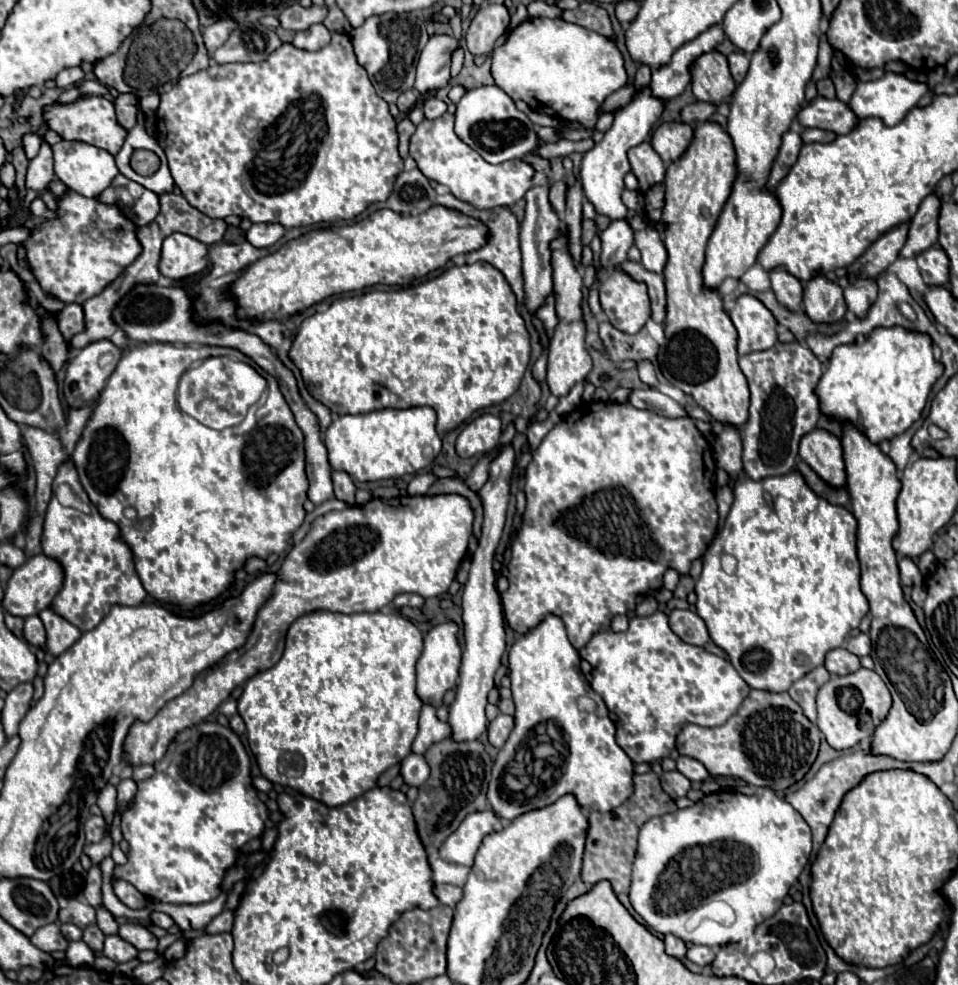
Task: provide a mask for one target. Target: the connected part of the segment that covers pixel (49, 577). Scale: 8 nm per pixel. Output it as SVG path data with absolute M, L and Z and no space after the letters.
M43 553L41 555L35 555L35 557L29 557L27 563L19 569L13 571L5 591L3 591L3 609L11 615L17 615L17 617L29 617L29 615L37 615L39 611L47 609L49 603L53 601L55 593L61 589L63 585L63 569L61 565L51 559L51 557L45 557Z

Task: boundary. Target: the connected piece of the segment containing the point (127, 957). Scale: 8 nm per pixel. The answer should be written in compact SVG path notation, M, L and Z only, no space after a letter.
M109 935L105 937L105 949L103 955L113 959L115 963L125 963L137 957L137 949L133 945L127 945L127 941L123 941L119 935Z

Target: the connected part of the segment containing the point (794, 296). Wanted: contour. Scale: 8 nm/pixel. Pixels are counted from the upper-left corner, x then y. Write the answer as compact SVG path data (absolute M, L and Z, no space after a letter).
M779 269L779 273L771 273L771 289L783 307L789 311L801 311L803 285L801 281L795 281L791 273L783 273L783 269Z

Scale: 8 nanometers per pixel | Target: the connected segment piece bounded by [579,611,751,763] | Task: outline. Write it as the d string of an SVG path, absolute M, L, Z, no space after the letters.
M657 611L651 617L635 617L629 621L629 629L625 633L599 633L595 635L587 647L579 651L579 655L591 663L593 691L605 701L607 709L619 717L617 721L617 743L631 757L633 763L653 763L669 757L675 749L675 737L685 723L695 723L701 727L717 727L723 725L749 695L747 683L735 673L733 665L723 657L703 651L701 647L687 645L671 633L667 623L667 615Z

